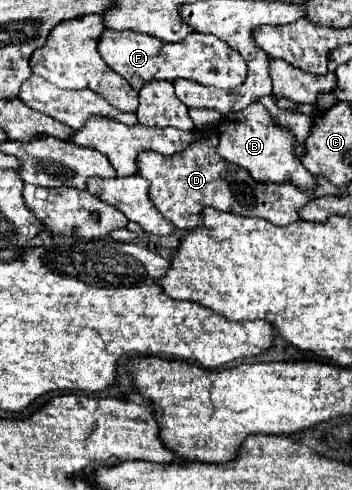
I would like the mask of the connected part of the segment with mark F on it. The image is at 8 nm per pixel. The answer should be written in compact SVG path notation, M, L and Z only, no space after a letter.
M106 29L98 41L98 51L108 67L112 67L118 75L122 75L134 91L140 91L148 81L176 81L188 79L200 85L212 85L220 89L234 89L246 79L246 63L230 49L224 41L214 35L190 33L180 43L164 43L156 37L136 33L136 31L112 31Z

